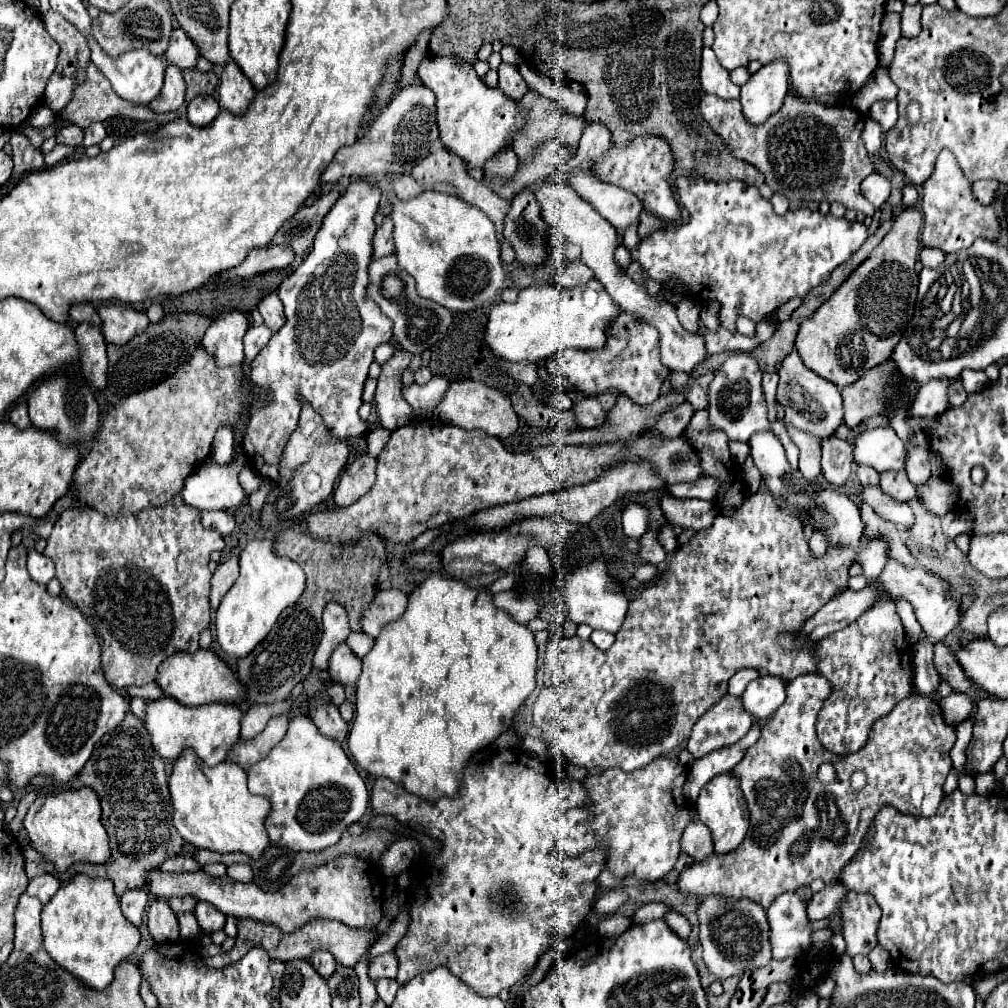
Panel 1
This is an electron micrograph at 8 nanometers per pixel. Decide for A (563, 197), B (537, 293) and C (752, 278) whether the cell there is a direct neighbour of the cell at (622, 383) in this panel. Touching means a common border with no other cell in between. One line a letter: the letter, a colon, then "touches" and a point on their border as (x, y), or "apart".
A: touches (657, 334)
B: touches (588, 350)
C: apart

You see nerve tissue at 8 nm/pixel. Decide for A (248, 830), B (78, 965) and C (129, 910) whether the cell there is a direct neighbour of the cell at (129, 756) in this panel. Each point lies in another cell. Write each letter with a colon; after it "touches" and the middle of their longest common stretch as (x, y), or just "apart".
A: touches (172, 811)
B: touches (99, 876)
C: touches (131, 889)

